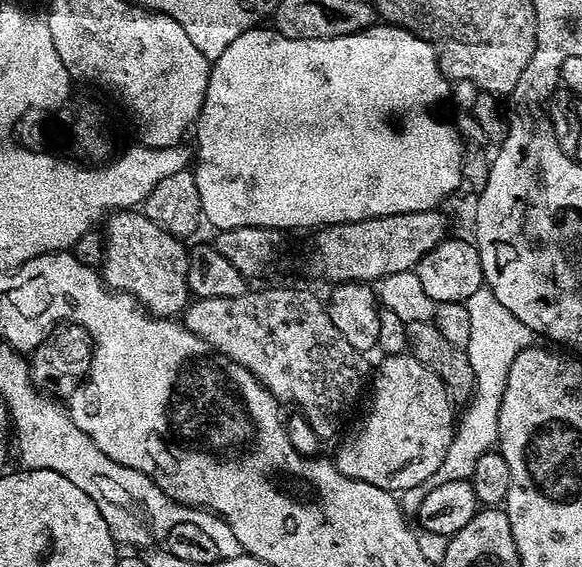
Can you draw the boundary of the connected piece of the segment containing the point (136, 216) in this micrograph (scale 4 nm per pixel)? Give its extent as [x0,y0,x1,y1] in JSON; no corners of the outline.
[101,210,189,318]

